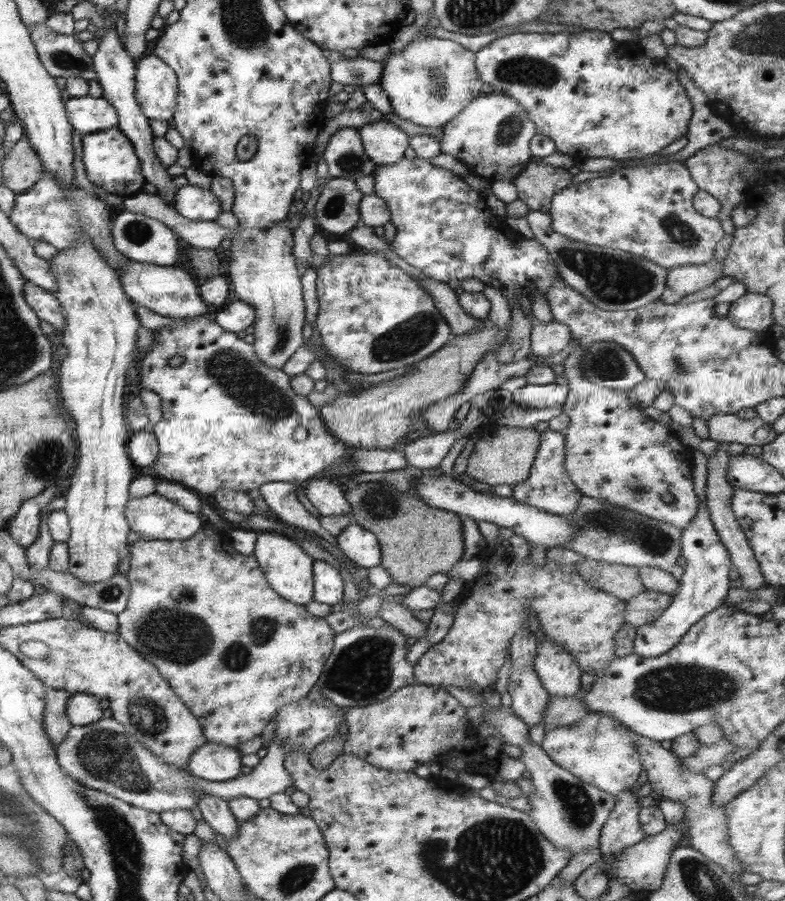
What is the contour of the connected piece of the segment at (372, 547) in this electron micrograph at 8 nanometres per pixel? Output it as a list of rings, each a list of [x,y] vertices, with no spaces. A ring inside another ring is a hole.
[[[354,521],[335,536],[338,549],[358,567],[363,569],[377,566],[380,561],[380,548],[375,536]]]

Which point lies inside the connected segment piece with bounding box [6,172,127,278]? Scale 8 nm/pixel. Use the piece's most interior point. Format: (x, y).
(46, 212)

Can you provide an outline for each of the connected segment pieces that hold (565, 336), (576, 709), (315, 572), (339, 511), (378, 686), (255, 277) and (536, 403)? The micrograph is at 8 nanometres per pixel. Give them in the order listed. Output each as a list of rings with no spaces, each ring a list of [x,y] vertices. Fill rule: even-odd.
[[[552,320],[549,323],[535,321],[530,331],[530,352],[536,357],[551,356],[561,352],[572,340],[569,329]]]
[[[551,696],[542,715],[545,724],[549,727],[573,726],[581,722],[588,711],[587,706],[578,696]]]
[[[314,560],[312,566],[312,600],[331,606],[342,600],[343,581],[339,572],[321,560]]]
[[[320,476],[310,479],[304,492],[320,516],[350,515],[344,492],[329,479]]]
[[[391,625],[382,627],[355,626],[336,634],[330,655],[323,663],[320,675],[314,687],[324,698],[328,698],[339,708],[365,706],[388,697],[395,689],[405,685],[418,684],[412,675],[412,664],[406,660],[406,636]]]
[[[285,221],[278,222],[269,228],[247,228],[239,226],[238,232],[232,236],[230,261],[225,276],[233,284],[231,290],[234,293],[233,300],[246,302],[253,307],[253,352],[255,356],[269,368],[280,369],[291,355],[305,343],[302,339],[303,325],[306,323],[304,316],[304,304],[302,287],[300,286],[300,271],[295,259],[291,256],[292,232],[285,227]]]
[[[527,383],[512,392],[512,400],[517,409],[551,408],[562,406],[567,394],[567,386],[560,386],[556,383],[547,385]]]

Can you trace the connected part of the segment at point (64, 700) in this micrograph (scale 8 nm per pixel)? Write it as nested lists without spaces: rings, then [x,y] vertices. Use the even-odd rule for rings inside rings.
[[[47,689],[43,711],[43,732],[49,738],[53,750],[63,742],[72,724],[66,717],[66,706],[72,694],[65,690]]]

